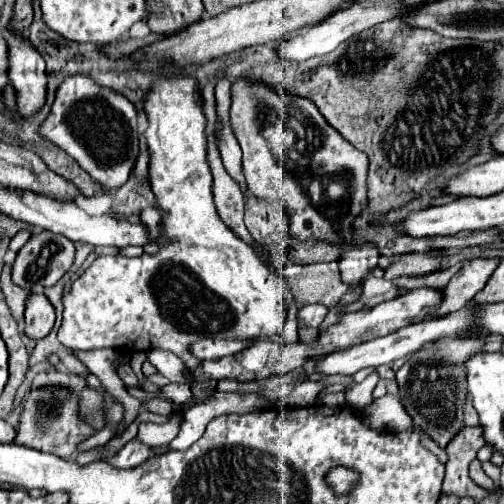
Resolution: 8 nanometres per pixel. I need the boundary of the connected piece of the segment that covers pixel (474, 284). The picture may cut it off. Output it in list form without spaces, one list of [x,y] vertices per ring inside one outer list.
[[[476,257],[462,265],[462,269],[450,279],[450,283],[444,287],[444,301],[436,315],[448,315],[464,307],[464,303],[472,301],[474,295],[486,285],[488,277],[496,271],[500,265],[500,259],[486,259]]]

